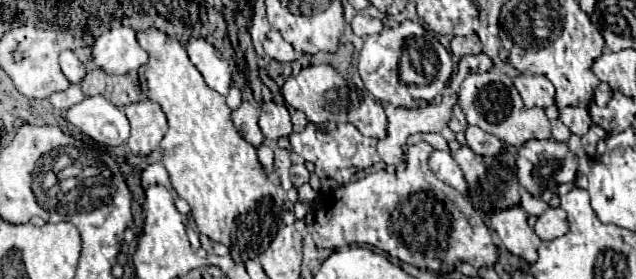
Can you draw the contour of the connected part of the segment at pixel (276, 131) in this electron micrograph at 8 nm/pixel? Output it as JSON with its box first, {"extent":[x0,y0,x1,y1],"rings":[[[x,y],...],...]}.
{"extent":[259,101,293,141],"rings":[[[273,101],[261,105],[259,127],[261,127],[265,139],[271,139],[271,141],[277,141],[281,137],[289,137],[293,133],[291,117],[287,113],[287,107],[285,105],[275,105]]]}

